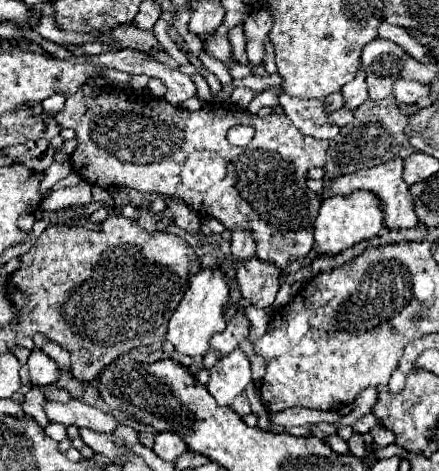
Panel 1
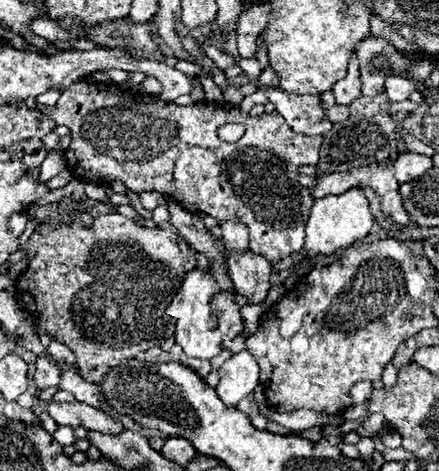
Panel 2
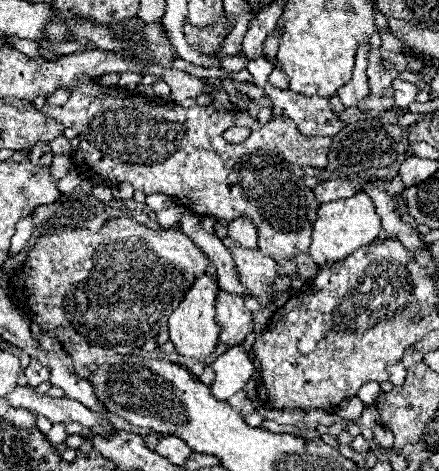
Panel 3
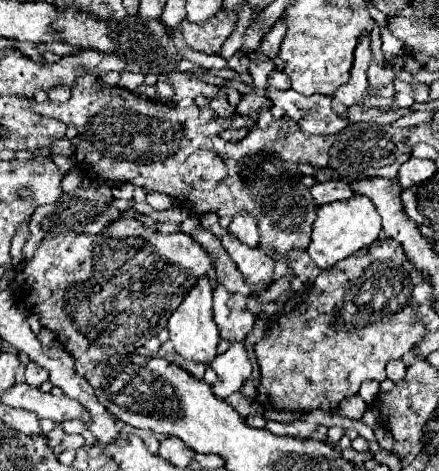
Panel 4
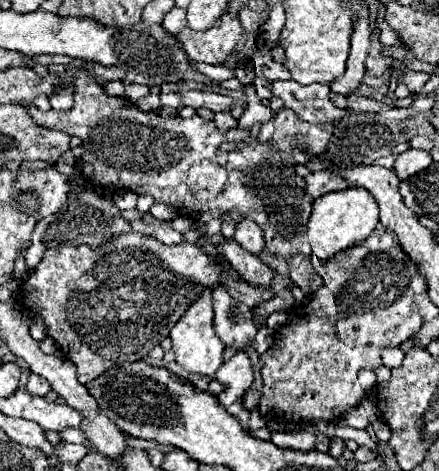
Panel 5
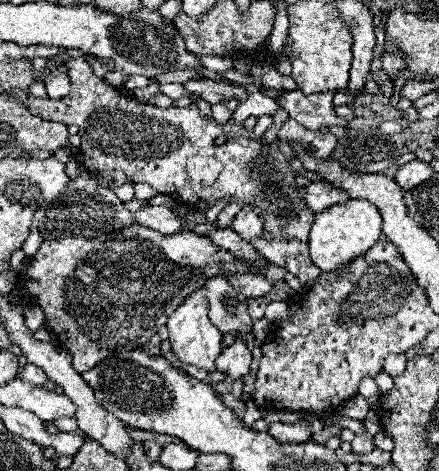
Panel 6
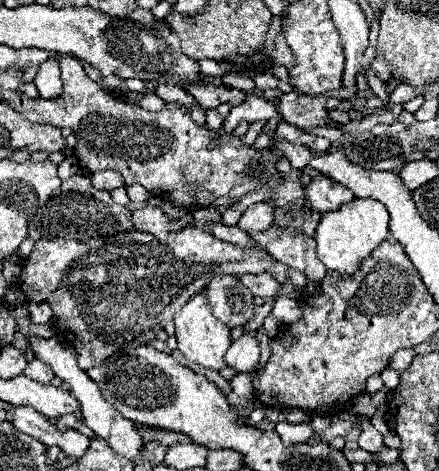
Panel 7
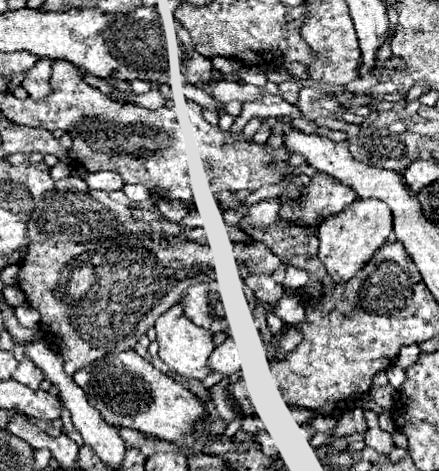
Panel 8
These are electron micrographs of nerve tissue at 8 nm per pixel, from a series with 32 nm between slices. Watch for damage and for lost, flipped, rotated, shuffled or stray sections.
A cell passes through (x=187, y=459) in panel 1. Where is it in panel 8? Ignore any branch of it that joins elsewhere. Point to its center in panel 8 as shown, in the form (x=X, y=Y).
(x=204, y=468)

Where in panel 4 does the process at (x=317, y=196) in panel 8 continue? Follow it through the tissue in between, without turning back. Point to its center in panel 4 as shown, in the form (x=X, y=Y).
(x=334, y=190)

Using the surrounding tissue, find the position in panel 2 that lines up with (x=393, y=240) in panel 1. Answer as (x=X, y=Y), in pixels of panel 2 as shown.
(x=386, y=237)

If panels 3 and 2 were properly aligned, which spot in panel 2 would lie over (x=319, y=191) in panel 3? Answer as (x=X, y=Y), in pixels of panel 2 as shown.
(x=312, y=188)

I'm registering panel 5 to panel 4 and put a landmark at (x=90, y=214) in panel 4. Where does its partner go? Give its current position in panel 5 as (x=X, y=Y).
(x=93, y=224)

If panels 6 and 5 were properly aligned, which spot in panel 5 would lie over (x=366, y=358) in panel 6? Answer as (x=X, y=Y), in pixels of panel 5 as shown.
(x=363, y=348)

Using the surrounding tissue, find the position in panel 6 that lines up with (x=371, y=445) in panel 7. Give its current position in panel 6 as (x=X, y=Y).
(x=364, y=448)

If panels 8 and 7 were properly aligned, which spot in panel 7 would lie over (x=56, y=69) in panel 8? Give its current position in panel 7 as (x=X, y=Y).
(x=65, y=67)

